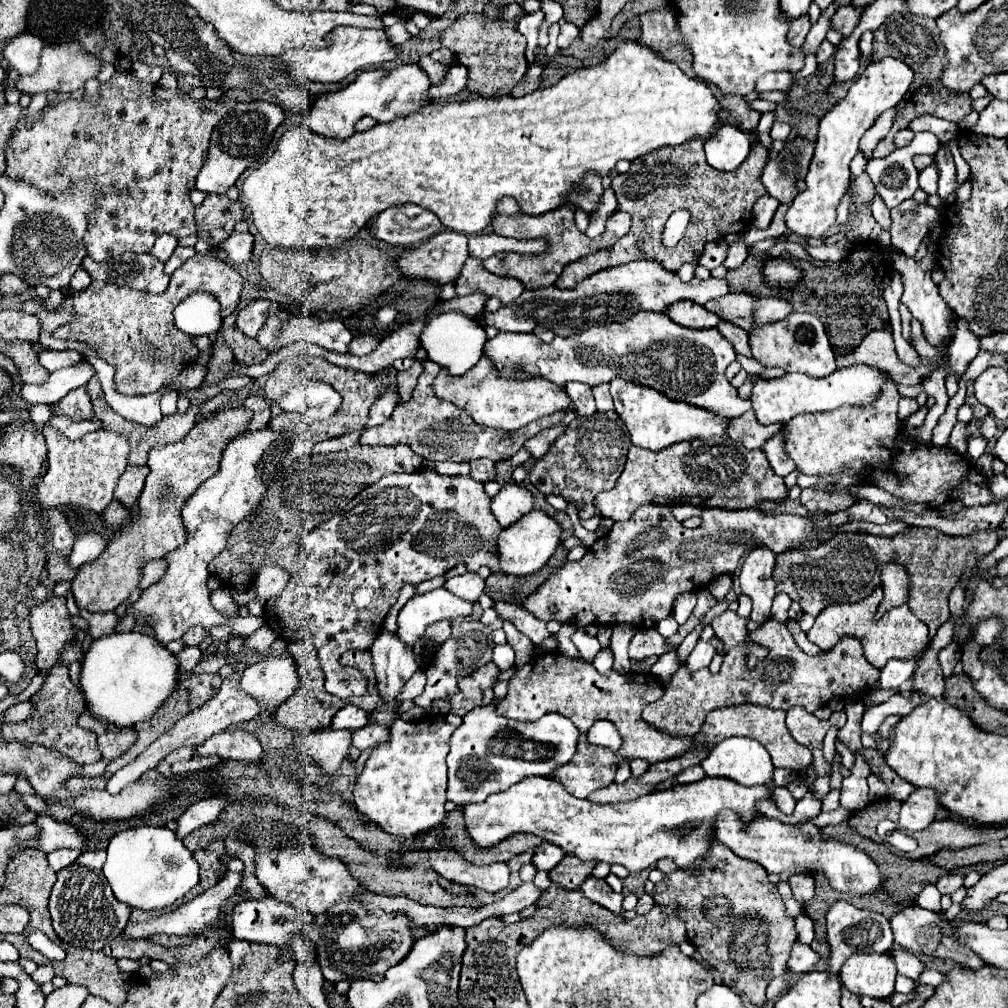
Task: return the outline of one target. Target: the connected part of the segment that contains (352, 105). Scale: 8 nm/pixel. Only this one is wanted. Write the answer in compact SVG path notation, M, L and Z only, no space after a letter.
M417 64L397 66L393 70L369 70L361 72L347 88L337 92L321 94L315 98L311 108L305 112L305 122L309 128L319 128L315 134L329 136L329 138L347 138L355 132L353 124L363 116L373 116L377 122L389 122L397 116L407 116L417 112L421 106L429 102L429 78Z

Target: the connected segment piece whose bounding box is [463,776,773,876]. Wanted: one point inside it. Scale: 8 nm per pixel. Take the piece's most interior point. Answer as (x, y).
(635, 834)

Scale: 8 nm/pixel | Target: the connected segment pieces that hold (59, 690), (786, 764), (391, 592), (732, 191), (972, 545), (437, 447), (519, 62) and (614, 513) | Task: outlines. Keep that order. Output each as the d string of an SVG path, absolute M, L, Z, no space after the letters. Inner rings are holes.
M55 666L45 672L45 682L39 688L39 692L31 698L31 704L33 704L33 716L17 724L3 724L5 740L41 744L47 750L57 750L73 758L77 764L93 764L101 760L101 752L97 746L97 734L77 724L81 712L85 710L85 700L83 700L83 692L73 686L67 666Z
M739 704L739 706L727 706L727 708L719 708L715 712L709 712L703 728L695 734L695 744L697 746L693 750L689 750L683 756L677 756L677 758L657 762L651 768L663 772L665 776L673 776L673 774L677 774L677 772L681 772L685 768L697 766L709 754L709 750L715 744L719 744L721 740L725 740L727 736L747 736L747 738L753 738L753 740L761 742L767 748L767 752L771 754L775 768L791 768L791 770L799 772L799 770L807 768L811 764L811 760L813 760L811 750L803 748L799 742L793 740L789 728L785 726L785 712L783 710L763 708L763 706L757 706L757 704Z
M435 470L383 476L379 482L361 490L343 512L321 522L301 538L301 542L317 544L313 546L313 556L307 556L307 562L291 576L289 584L273 604L271 600L265 604L265 624L285 642L309 640L315 648L325 646L325 660L339 662L339 656L351 648L371 648L389 608L397 602L403 584L431 580L457 564L467 564L471 572L477 572L477 568L485 564L491 572L501 572L497 558L499 532L501 526L495 516L491 516L491 496L485 492L483 482L473 480L471 476L441 476ZM489 544L495 550L493 556L487 554Z
M689 140L687 144L679 144L675 148L659 148L631 162L629 172L617 174L611 182L611 188L617 196L617 210L631 214L631 230L617 240L611 248L593 252L581 260L567 264L559 280L557 288L575 288L587 276L621 266L635 260L655 260L663 264L663 268L677 272L681 264L699 264L703 254L703 246L707 242L717 242L723 236L745 232L753 222L753 204L757 198L765 196L767 190L759 182L761 170L769 158L767 148L755 144L751 148L749 158L733 172L713 170L705 160L703 140ZM679 208L691 208L691 222L687 226L687 236L683 236L675 248L663 246L663 230L671 212Z
M907 528L893 538L879 538L863 532L845 532L815 550L783 552L777 556L773 580L777 592L789 594L791 600L799 602L803 612L817 616L825 606L835 602L857 602L867 598L873 588L881 584L879 572L887 562L903 564L913 576L909 608L911 612L929 626L929 636L935 636L937 628L949 618L949 592L957 584L961 572L975 568L981 556L989 554L999 542L995 530L975 532L969 536L947 536L933 528Z
M427 360L423 364L423 374L419 376L419 382L415 386L411 400L405 404L399 404L393 410L393 416L385 424L363 432L361 444L371 444L371 446L407 444L407 446L411 446L413 452L421 454L427 460L469 462L475 458L491 458L493 462L499 462L499 460L507 460L513 454L517 454L525 440L529 440L531 436L539 434L541 430L561 422L567 414L567 412L553 412L551 416L543 416L543 418L527 424L527 428L519 428L519 432L499 432L499 430L491 430L491 428L479 428L479 424L475 424L475 420L471 420L461 408L455 408L453 404L447 404L445 400L435 398L435 390L431 388L431 384L435 382L435 376L439 374L439 370L441 370L439 364Z
M465 14L441 34L441 44L449 48L457 56L459 64L469 70L467 90L485 98L509 94L527 70L525 36L519 34L515 20L487 20L483 14Z
M713 436L711 440L691 440L673 444L659 452L629 448L629 458L619 482L611 492L595 498L595 506L611 520L627 520L641 504L693 504L727 510L755 508L759 500L783 500L787 494L783 478L769 468L763 450L747 450L731 438Z

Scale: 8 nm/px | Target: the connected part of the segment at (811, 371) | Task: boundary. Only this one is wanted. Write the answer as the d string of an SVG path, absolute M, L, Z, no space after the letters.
M793 312L785 320L779 320L775 324L765 324L749 330L749 346L753 356L765 364L765 366L779 366L785 372L803 372L807 376L829 376L837 364L835 354L831 350L829 338L825 334L825 328L821 320L813 314L799 314Z

